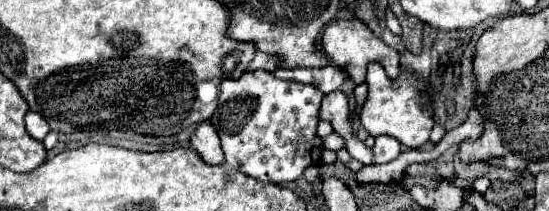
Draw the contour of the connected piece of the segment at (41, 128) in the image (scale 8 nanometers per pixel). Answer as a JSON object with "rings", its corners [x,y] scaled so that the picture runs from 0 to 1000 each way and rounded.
{"rings":[[[53,521],[44,555],[44,573],[49,626],[67,668],[78,668],[91,621],[86,573],[73,536]]]}

